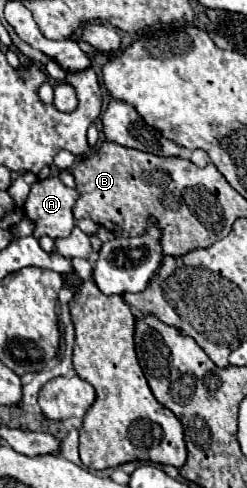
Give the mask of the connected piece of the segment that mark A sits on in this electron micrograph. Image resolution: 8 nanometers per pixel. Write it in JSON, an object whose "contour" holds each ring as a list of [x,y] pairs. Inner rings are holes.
{"contour":[[[57,176],[37,180],[31,184],[31,192],[25,202],[25,214],[35,222],[33,236],[65,238],[75,228],[73,206],[77,200],[77,190],[67,188]]]}

